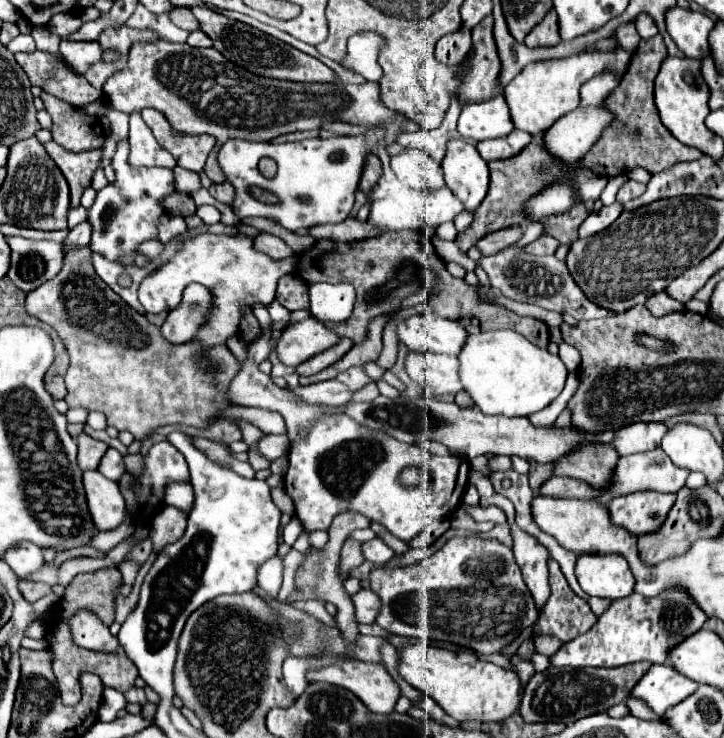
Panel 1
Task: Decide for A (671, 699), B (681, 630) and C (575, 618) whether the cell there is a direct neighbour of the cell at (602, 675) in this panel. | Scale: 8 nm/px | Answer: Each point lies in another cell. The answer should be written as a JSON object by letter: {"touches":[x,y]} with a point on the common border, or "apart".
{"A":{"touches":[641,678]},"B":{"touches":[602,667]},"C":"apart"}

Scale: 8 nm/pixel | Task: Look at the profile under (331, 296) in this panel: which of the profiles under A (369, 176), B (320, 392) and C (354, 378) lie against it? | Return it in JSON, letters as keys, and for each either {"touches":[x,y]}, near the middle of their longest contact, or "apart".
{"A":"apart","B":"apart","C":"apart"}

